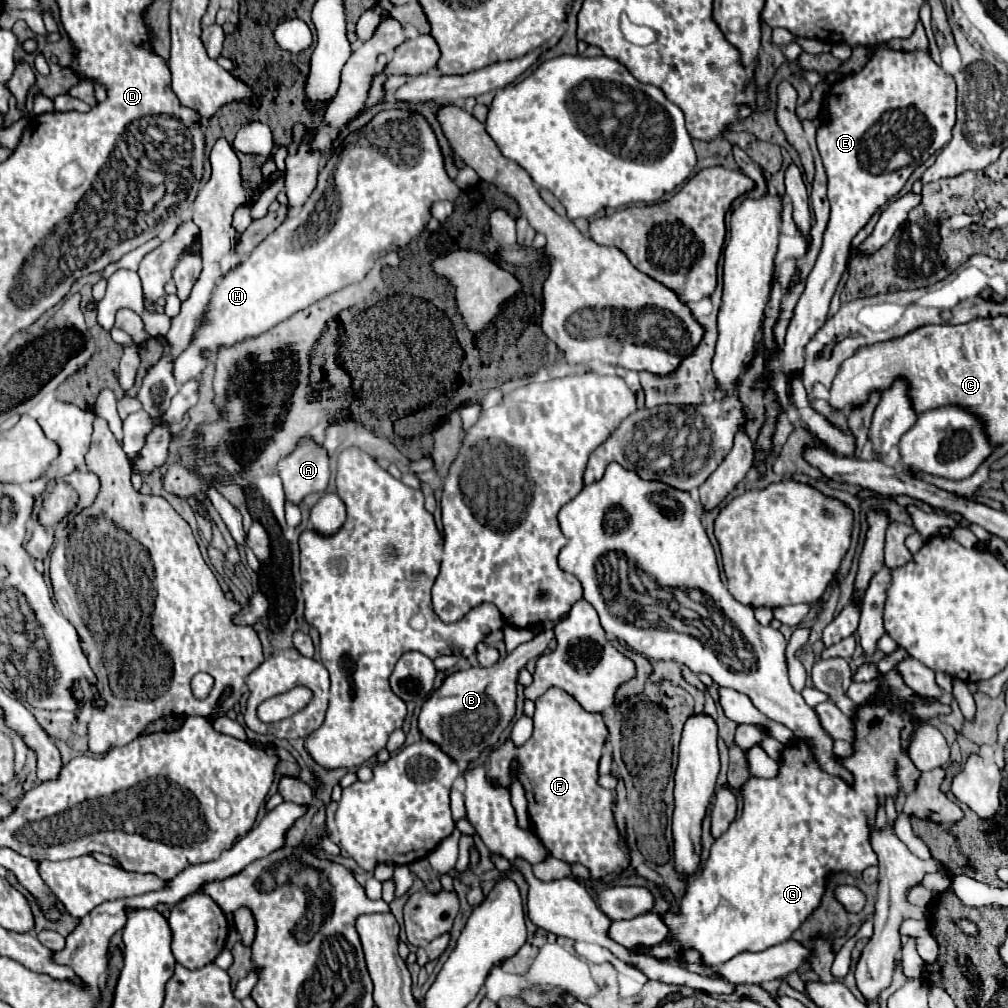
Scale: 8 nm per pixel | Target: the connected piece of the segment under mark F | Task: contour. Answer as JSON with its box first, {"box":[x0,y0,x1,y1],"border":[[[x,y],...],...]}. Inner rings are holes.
{"box":[489,687,629,877],"border":[[[551,687],[551,689],[547,689],[539,699],[535,699],[535,715],[533,715],[533,721],[535,721],[533,735],[531,735],[531,739],[525,741],[521,747],[517,747],[511,739],[507,739],[503,745],[499,745],[497,749],[493,749],[493,751],[489,753],[489,777],[491,777],[491,781],[493,781],[495,785],[499,785],[499,787],[507,787],[507,789],[509,789],[509,787],[511,787],[511,781],[513,781],[513,773],[515,773],[515,777],[521,781],[521,785],[523,785],[523,789],[525,789],[527,809],[529,809],[529,819],[531,819],[531,829],[533,829],[533,833],[543,841],[543,845],[551,851],[553,857],[557,857],[557,859],[561,859],[561,861],[565,861],[565,863],[581,863],[581,865],[589,867],[589,871],[593,873],[593,877],[607,877],[607,875],[615,873],[617,869],[619,869],[619,871],[625,869],[625,867],[629,865],[629,853],[627,853],[625,847],[619,847],[619,843],[621,843],[621,833],[619,833],[619,829],[617,829],[615,815],[613,815],[615,793],[603,789],[603,787],[597,783],[597,779],[599,779],[599,771],[597,771],[597,767],[599,767],[599,757],[601,757],[601,749],[603,749],[603,745],[605,745],[605,741],[607,741],[607,735],[609,735],[609,731],[607,731],[607,727],[605,727],[605,723],[603,723],[601,713],[589,713],[589,711],[585,711],[569,693],[565,693],[563,689]],[[513,761],[517,763],[517,769],[511,769],[511,763],[513,763]]]}

